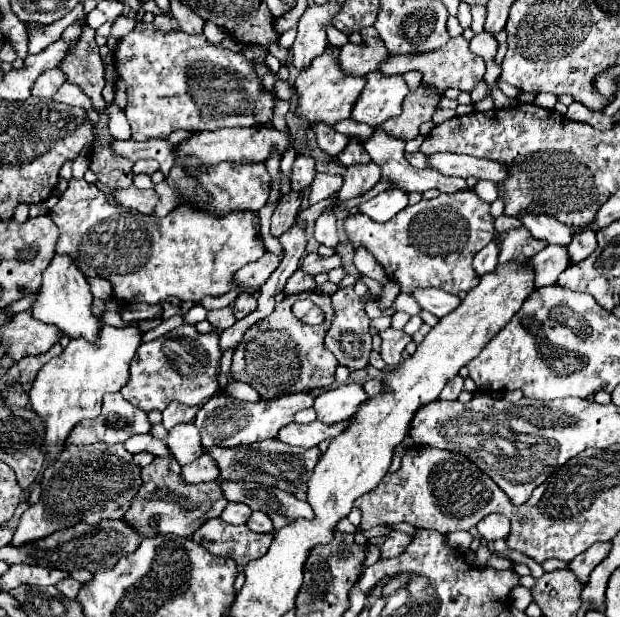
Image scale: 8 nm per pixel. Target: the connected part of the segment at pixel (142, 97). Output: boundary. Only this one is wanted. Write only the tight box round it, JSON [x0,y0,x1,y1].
[115,24,273,140]

